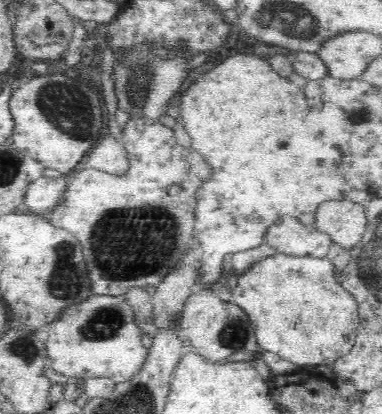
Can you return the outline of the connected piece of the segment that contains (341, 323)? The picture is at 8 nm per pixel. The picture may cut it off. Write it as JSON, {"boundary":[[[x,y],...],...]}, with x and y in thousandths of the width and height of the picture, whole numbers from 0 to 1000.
{"boundary":[[[709,614],[675,628],[673,638],[652,640],[631,667],[610,674],[602,703],[605,725],[641,746],[662,778],[683,841],[788,879],[783,889],[819,891],[825,879],[856,879],[924,836],[935,734],[882,681],[866,633],[814,618],[762,623]]]}

